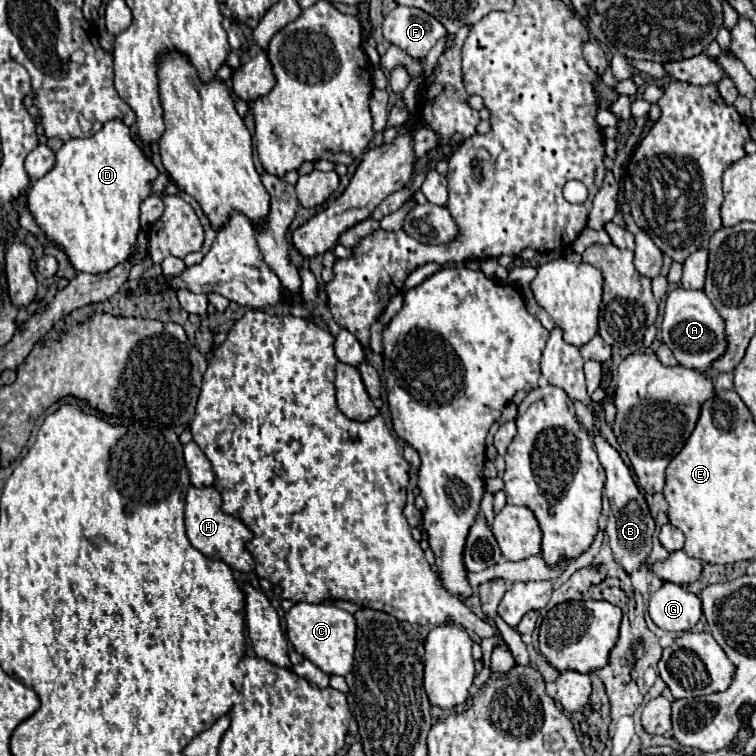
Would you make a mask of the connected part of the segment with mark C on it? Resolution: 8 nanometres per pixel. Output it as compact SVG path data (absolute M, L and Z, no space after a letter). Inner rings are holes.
M295 604L285 614L287 638L299 654L319 666L325 674L345 676L353 666L355 652L355 618L353 614L327 604Z

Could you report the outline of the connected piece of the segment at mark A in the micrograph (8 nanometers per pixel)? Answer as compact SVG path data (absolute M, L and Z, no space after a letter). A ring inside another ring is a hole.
M677 286L673 292L669 292L663 310L661 336L681 366L699 372L707 372L711 362L727 350L725 324L703 290L685 290Z

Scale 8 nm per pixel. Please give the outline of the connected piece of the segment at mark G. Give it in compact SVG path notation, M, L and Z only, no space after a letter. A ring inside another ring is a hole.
M665 582L649 600L649 616L661 630L691 630L701 618L701 600L679 584Z

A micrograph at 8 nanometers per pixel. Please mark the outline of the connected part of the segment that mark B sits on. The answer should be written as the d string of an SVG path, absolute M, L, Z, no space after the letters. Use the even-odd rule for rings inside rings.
M595 436L595 448L597 448L597 456L601 466L607 472L607 482L605 482L605 494L611 502L611 512L609 512L609 520L607 520L607 536L609 536L609 546L613 550L615 562L619 564L619 568L627 574L637 572L639 568L645 566L649 552L651 552L651 538L653 538L653 530L655 530L655 522L649 514L649 506L645 502L645 496L639 492L637 484L631 478L629 468L623 464L619 452L601 436Z

